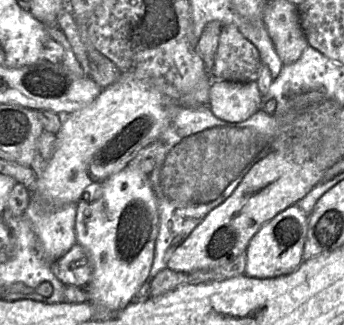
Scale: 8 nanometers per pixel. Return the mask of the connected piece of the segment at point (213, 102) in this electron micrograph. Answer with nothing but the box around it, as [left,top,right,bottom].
[208,80,262,122]

